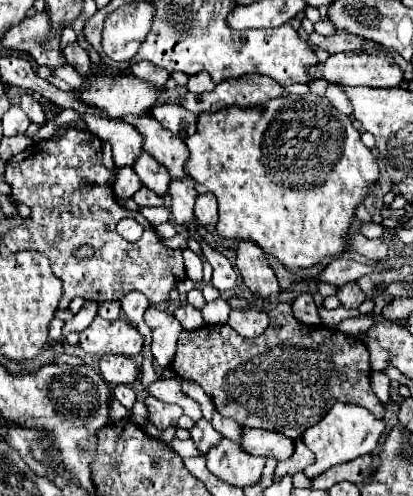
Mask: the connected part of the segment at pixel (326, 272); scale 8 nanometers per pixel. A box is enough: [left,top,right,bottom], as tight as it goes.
[315,257,383,287]

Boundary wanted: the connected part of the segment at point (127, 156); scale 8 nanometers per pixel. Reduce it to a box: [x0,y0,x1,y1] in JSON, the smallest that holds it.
[81,115,141,167]

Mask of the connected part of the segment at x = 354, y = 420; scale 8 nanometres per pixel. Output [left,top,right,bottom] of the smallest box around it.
[303,403,385,479]

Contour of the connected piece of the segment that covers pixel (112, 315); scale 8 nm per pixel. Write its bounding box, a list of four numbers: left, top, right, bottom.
[99,301,121,319]

